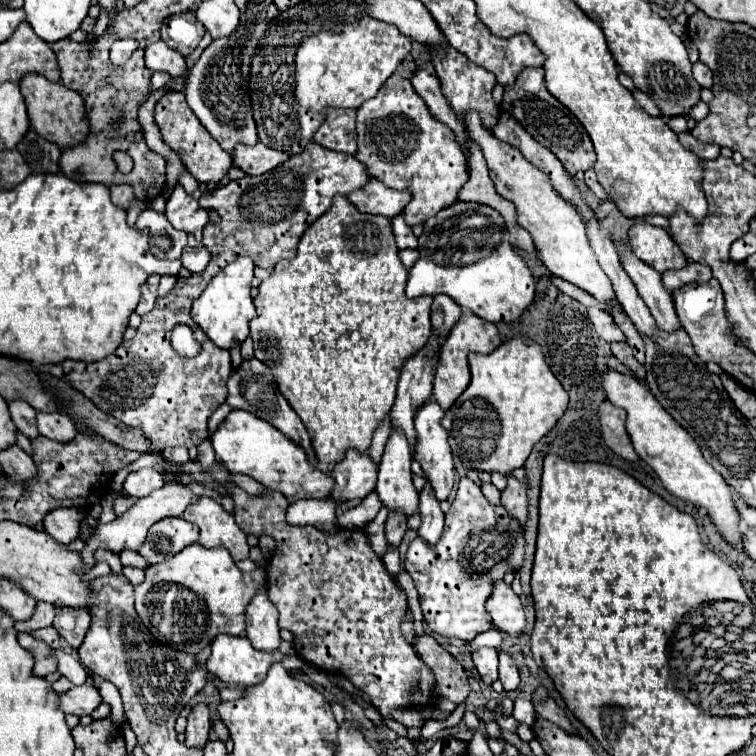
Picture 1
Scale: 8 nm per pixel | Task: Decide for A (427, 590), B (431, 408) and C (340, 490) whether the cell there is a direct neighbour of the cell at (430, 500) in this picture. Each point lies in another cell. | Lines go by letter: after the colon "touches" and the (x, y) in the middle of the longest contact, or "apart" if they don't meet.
A: touches (440, 537)
B: touches (433, 491)
C: apart

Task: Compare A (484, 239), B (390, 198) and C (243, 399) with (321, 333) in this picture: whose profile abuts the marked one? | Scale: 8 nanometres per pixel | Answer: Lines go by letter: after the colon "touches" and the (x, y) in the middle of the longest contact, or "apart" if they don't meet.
A: touches (410, 297)
B: touches (365, 213)
C: touches (289, 405)

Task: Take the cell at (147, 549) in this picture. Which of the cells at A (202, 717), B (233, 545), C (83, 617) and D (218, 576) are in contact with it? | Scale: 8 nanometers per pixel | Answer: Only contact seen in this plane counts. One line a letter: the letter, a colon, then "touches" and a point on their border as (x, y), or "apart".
A: apart
B: touches (194, 524)
C: apart
D: touches (175, 554)

